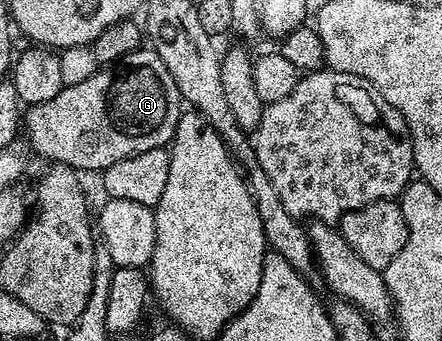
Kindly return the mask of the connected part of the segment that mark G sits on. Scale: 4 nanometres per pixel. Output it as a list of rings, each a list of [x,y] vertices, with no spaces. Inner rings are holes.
[[[141,47],[135,49],[133,53],[126,55],[121,61],[111,67],[97,68],[96,73],[90,75],[90,79],[85,79],[83,83],[65,85],[62,91],[58,91],[58,95],[54,95],[54,99],[46,99],[46,103],[27,106],[26,137],[28,133],[28,141],[32,144],[33,151],[38,156],[45,157],[45,162],[69,165],[71,169],[77,171],[85,171],[84,169],[103,171],[110,168],[114,163],[118,163],[118,159],[130,159],[130,155],[142,155],[142,151],[154,151],[155,149],[165,148],[171,142],[172,136],[176,134],[181,112],[182,98],[178,87],[174,83],[174,79],[170,76],[170,71],[166,71],[166,63],[162,63],[162,59],[158,59],[158,55],[151,47]]]

